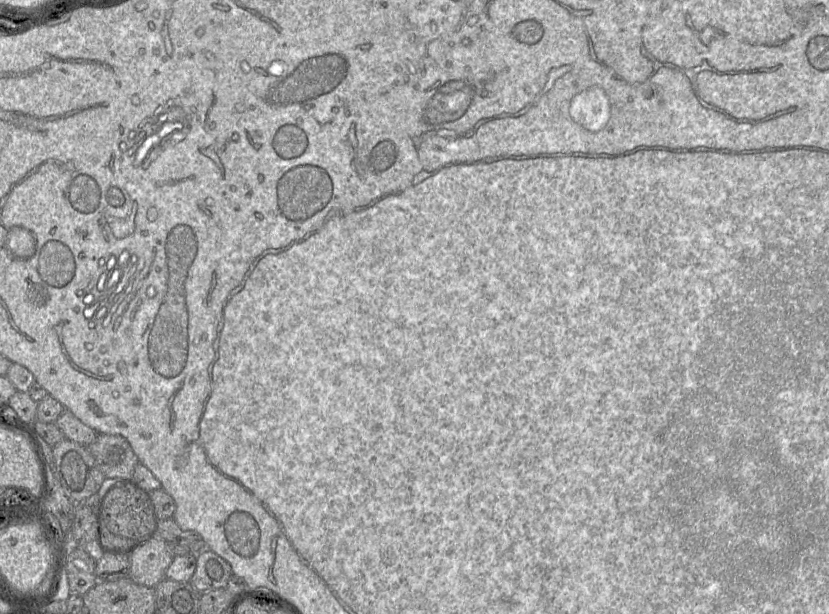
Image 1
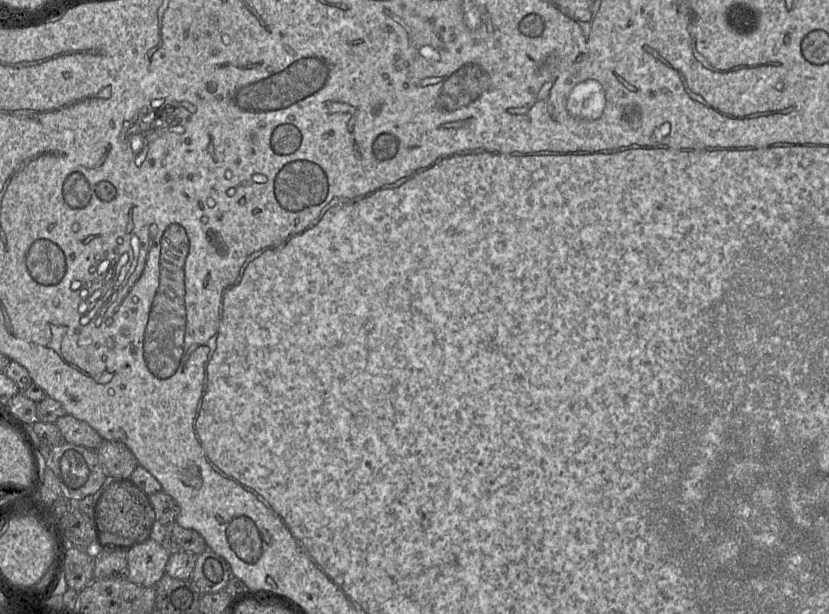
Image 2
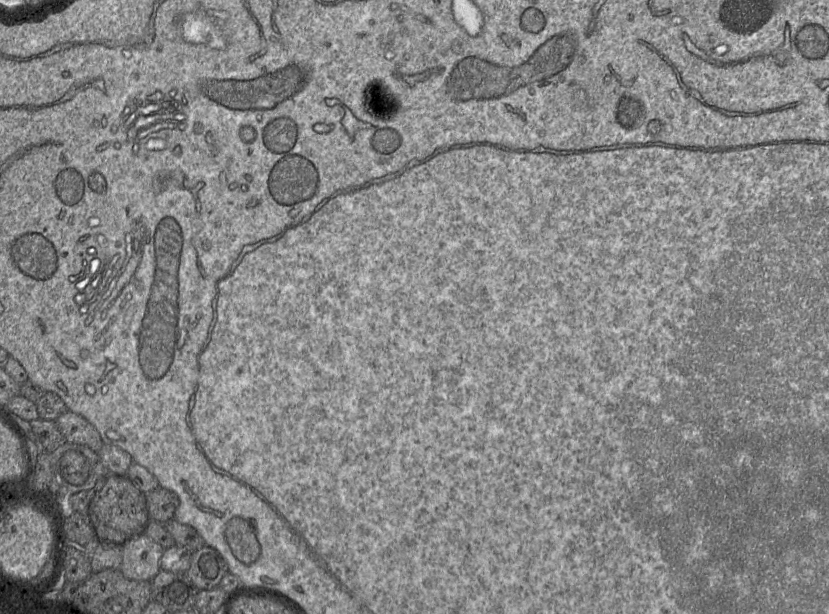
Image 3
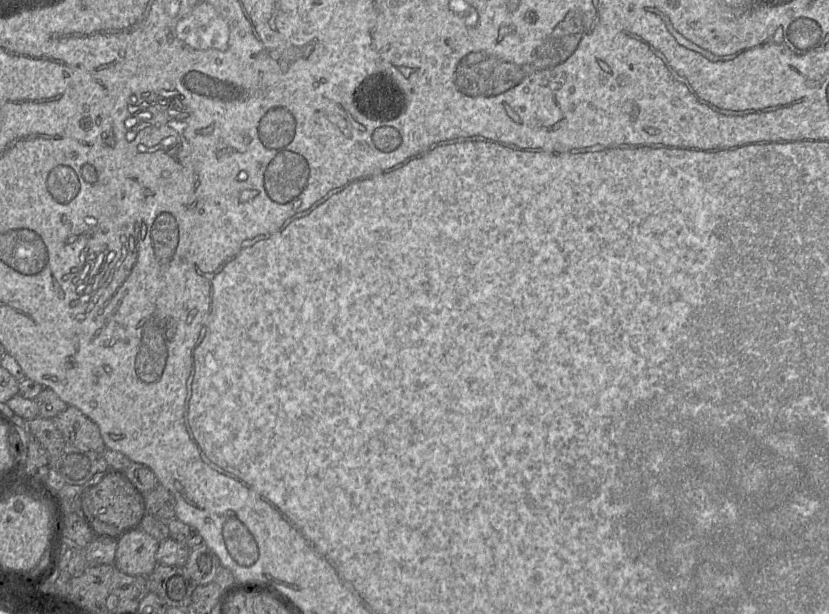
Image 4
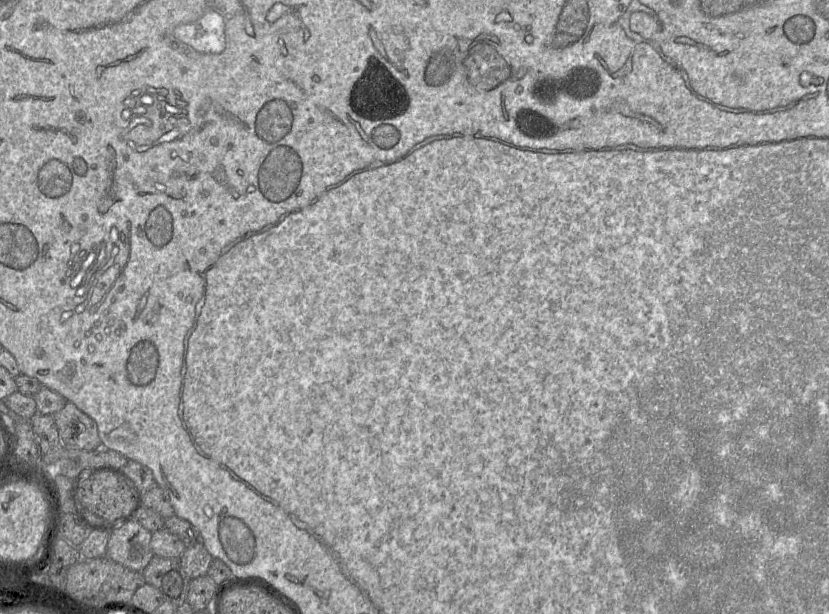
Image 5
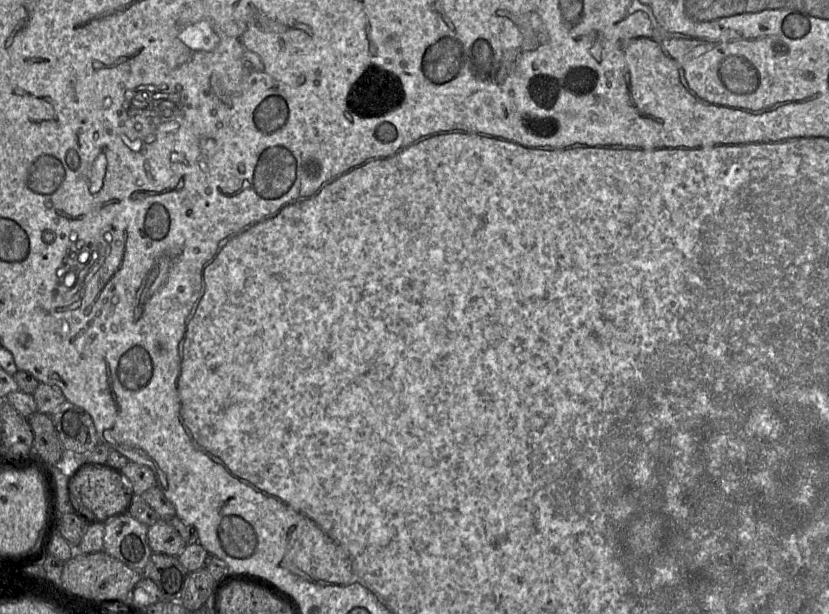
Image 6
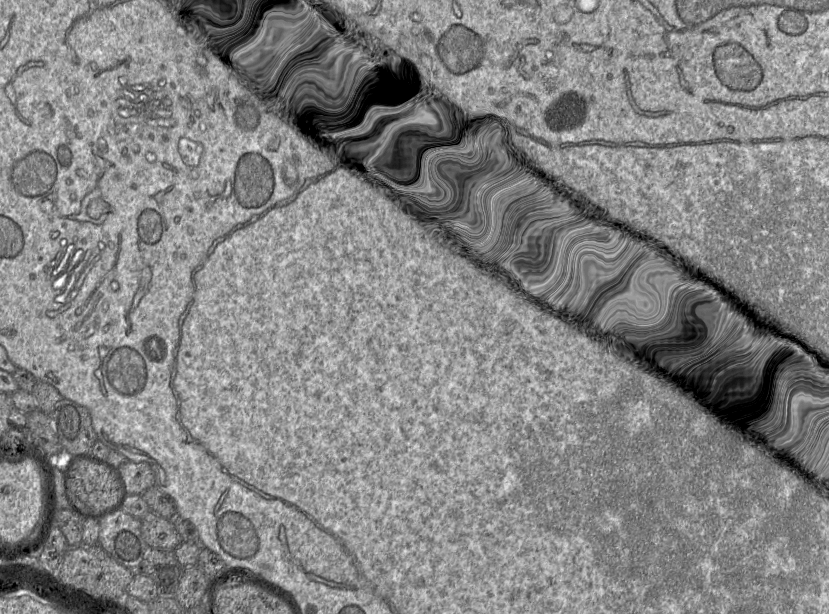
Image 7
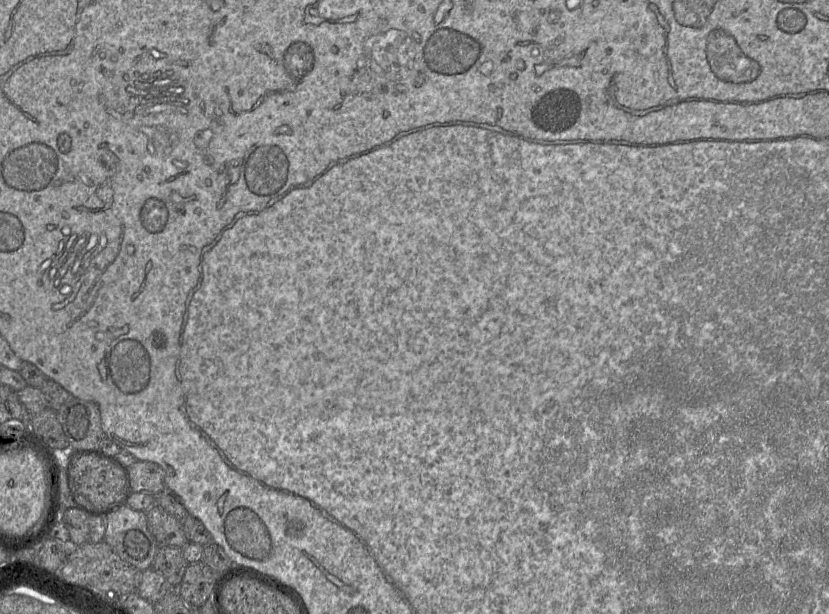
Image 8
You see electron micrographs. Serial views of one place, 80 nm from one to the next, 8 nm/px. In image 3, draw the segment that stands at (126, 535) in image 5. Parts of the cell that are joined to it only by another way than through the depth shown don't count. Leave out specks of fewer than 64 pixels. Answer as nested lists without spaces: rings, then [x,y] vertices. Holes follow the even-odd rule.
[[[144,534],[122,548],[123,559],[119,570],[128,579],[151,581],[161,570],[160,560],[164,550]]]

